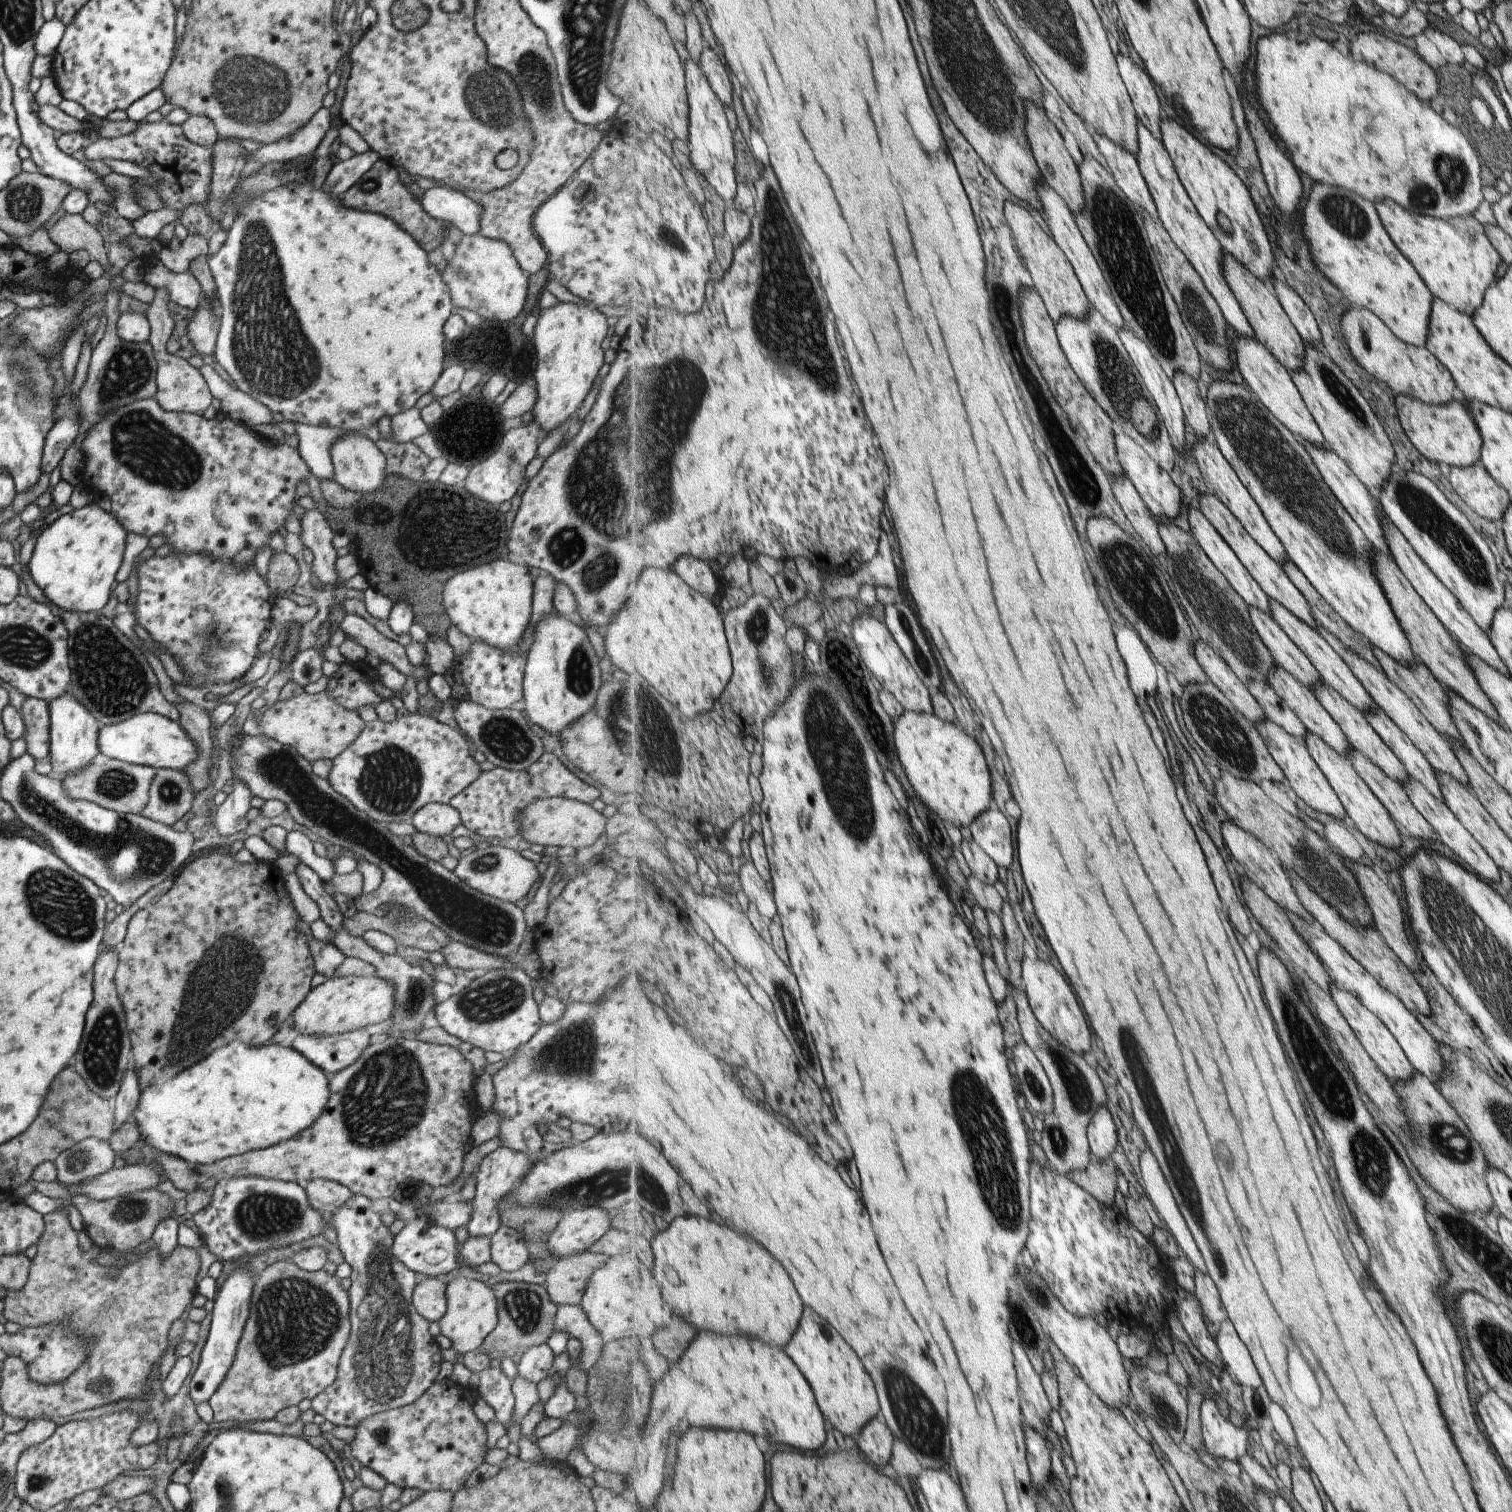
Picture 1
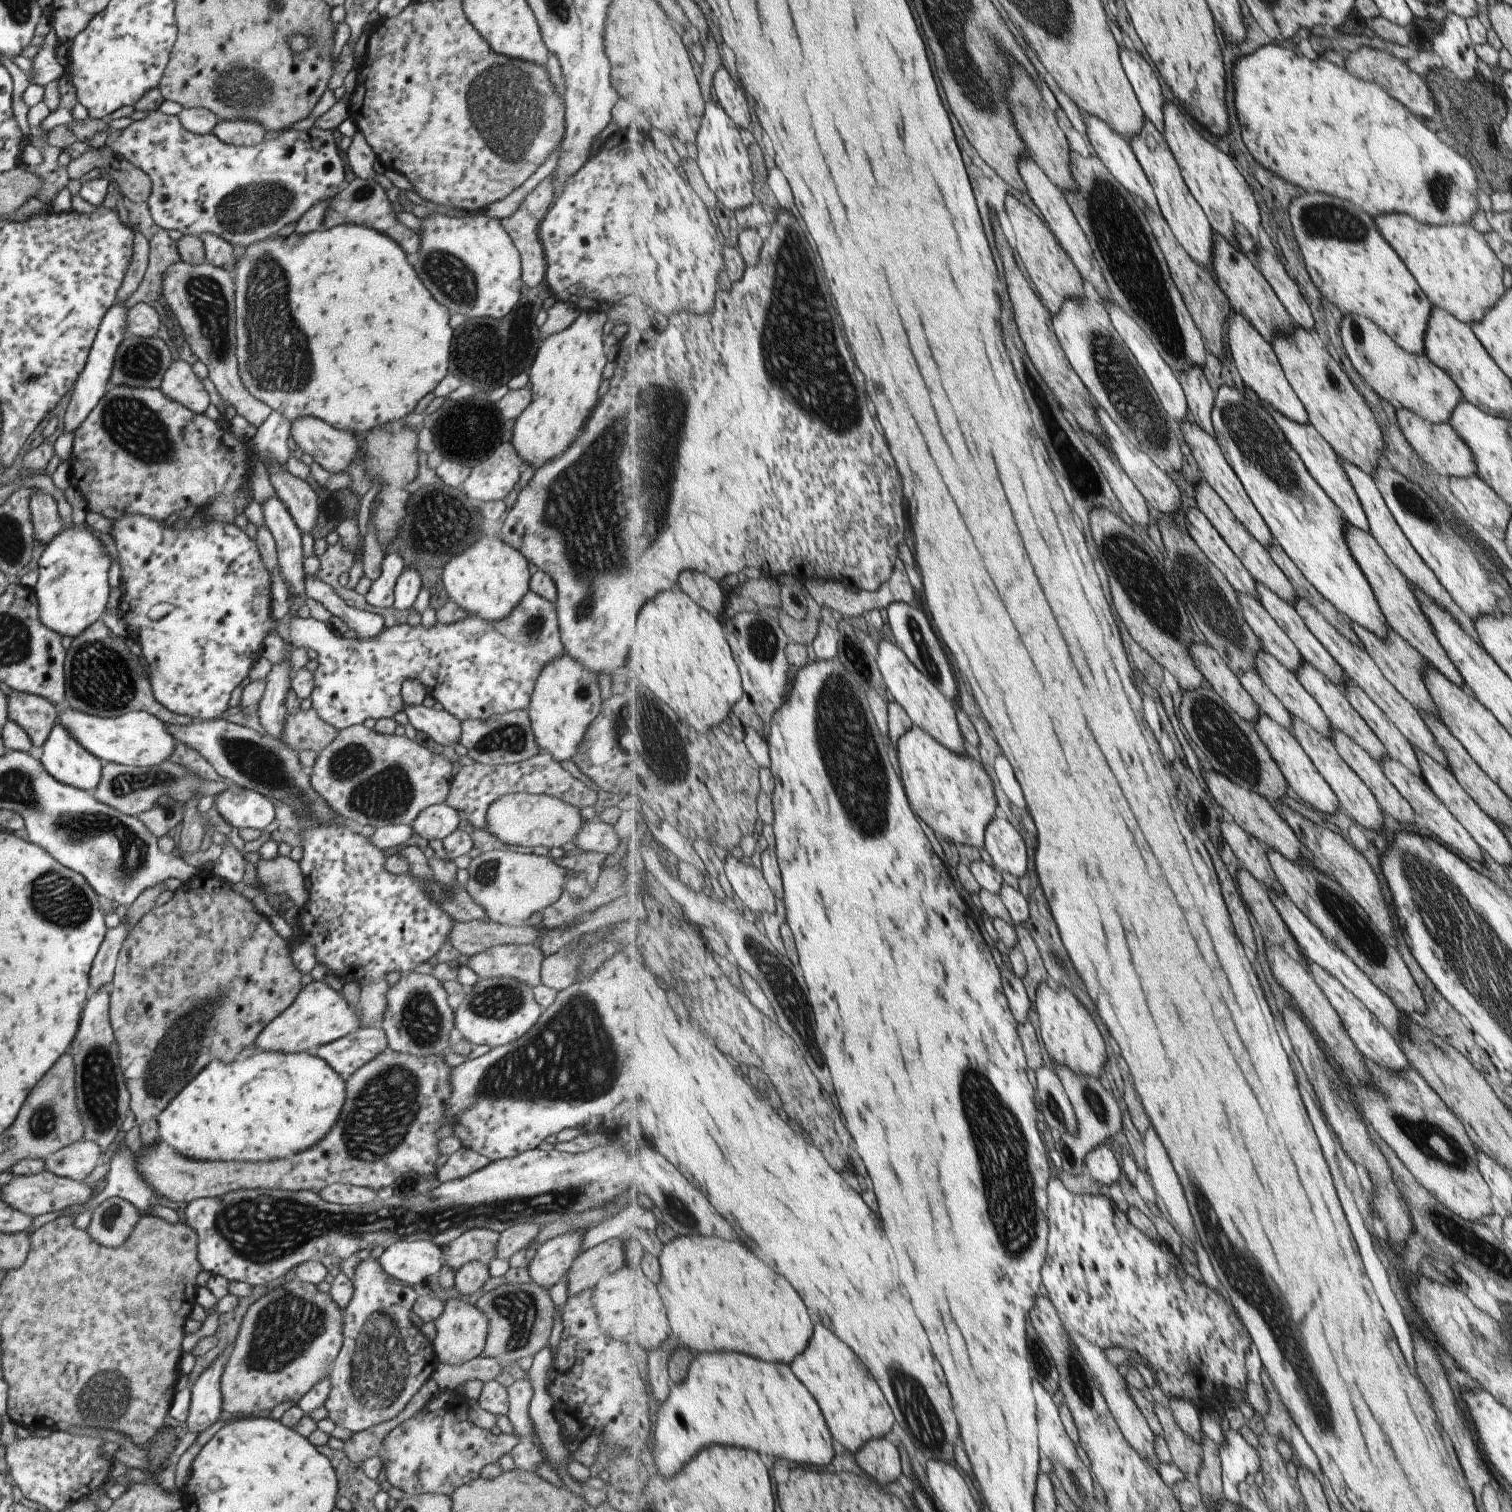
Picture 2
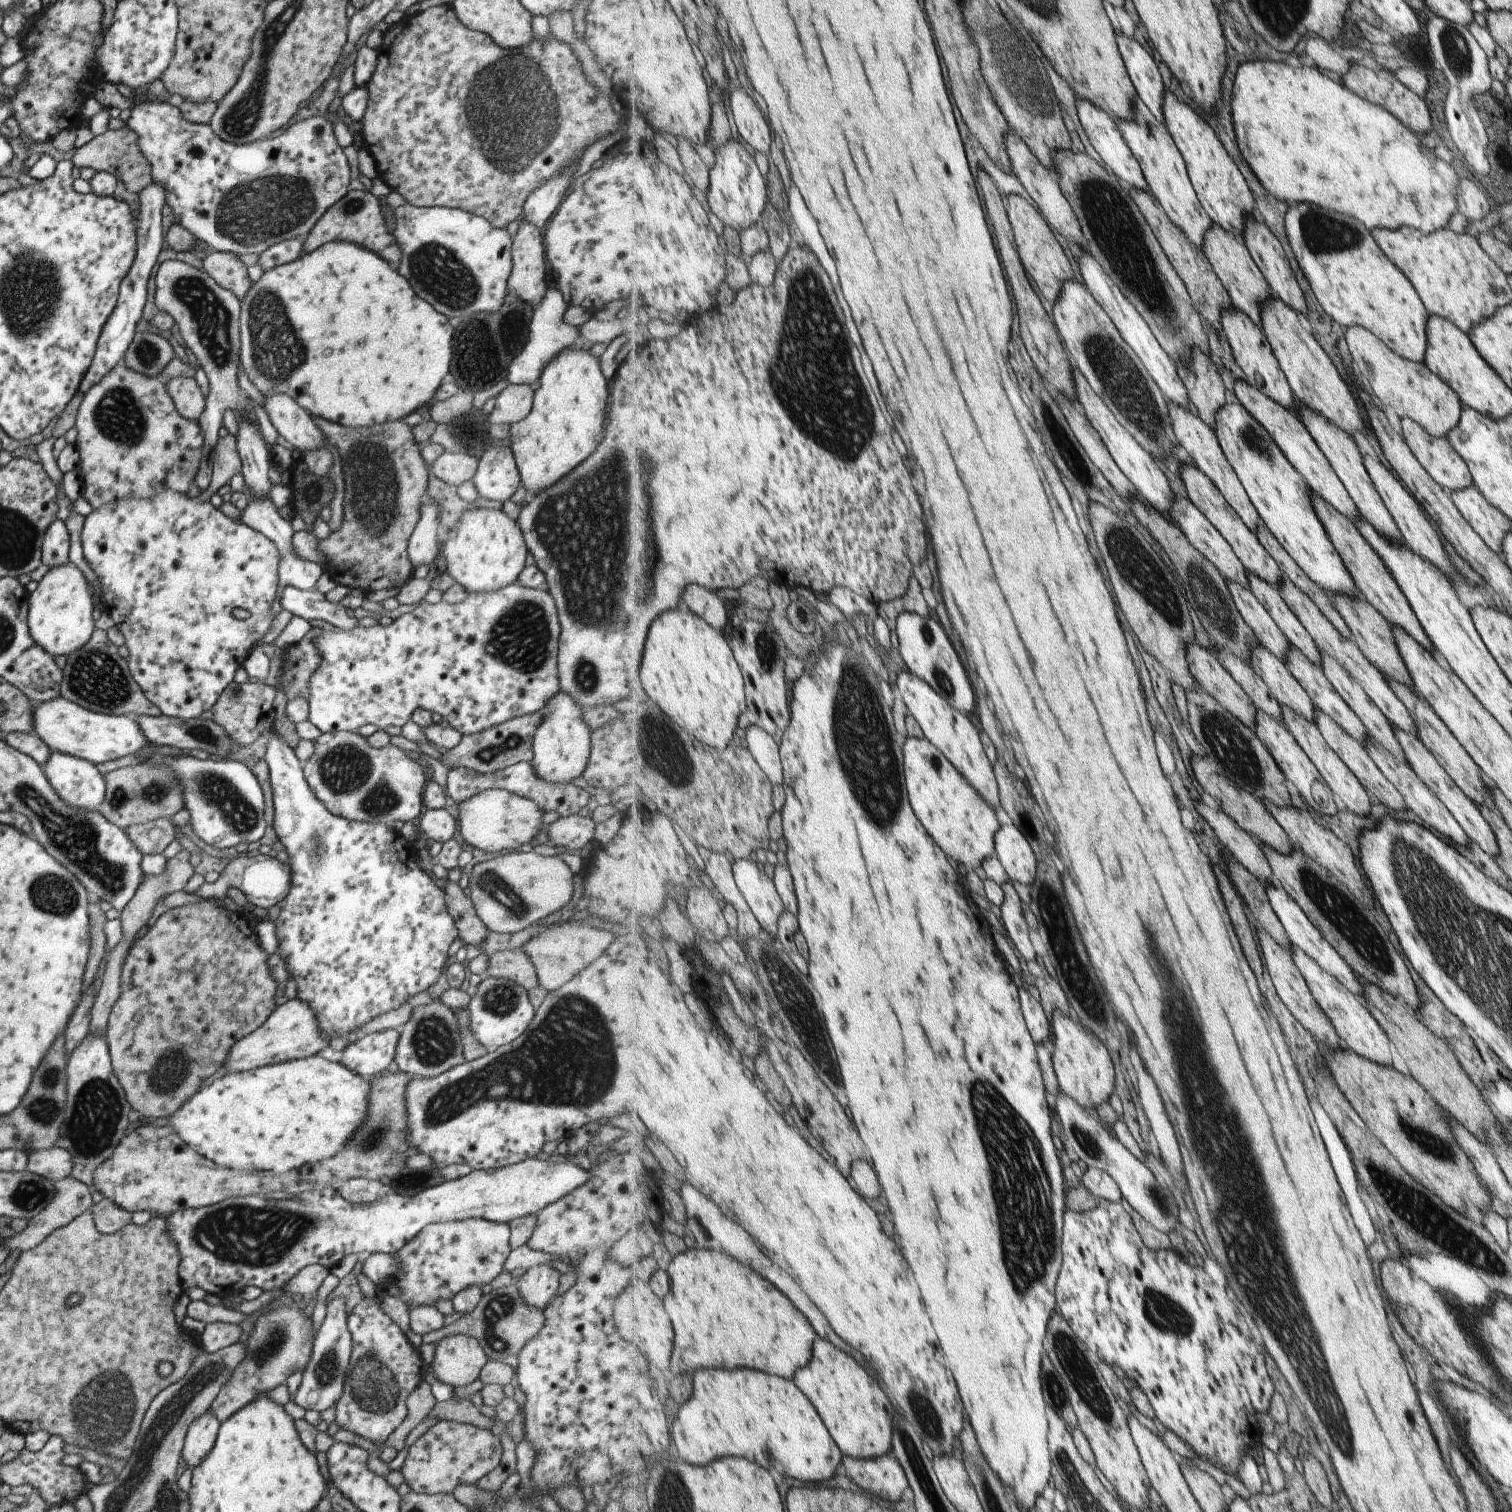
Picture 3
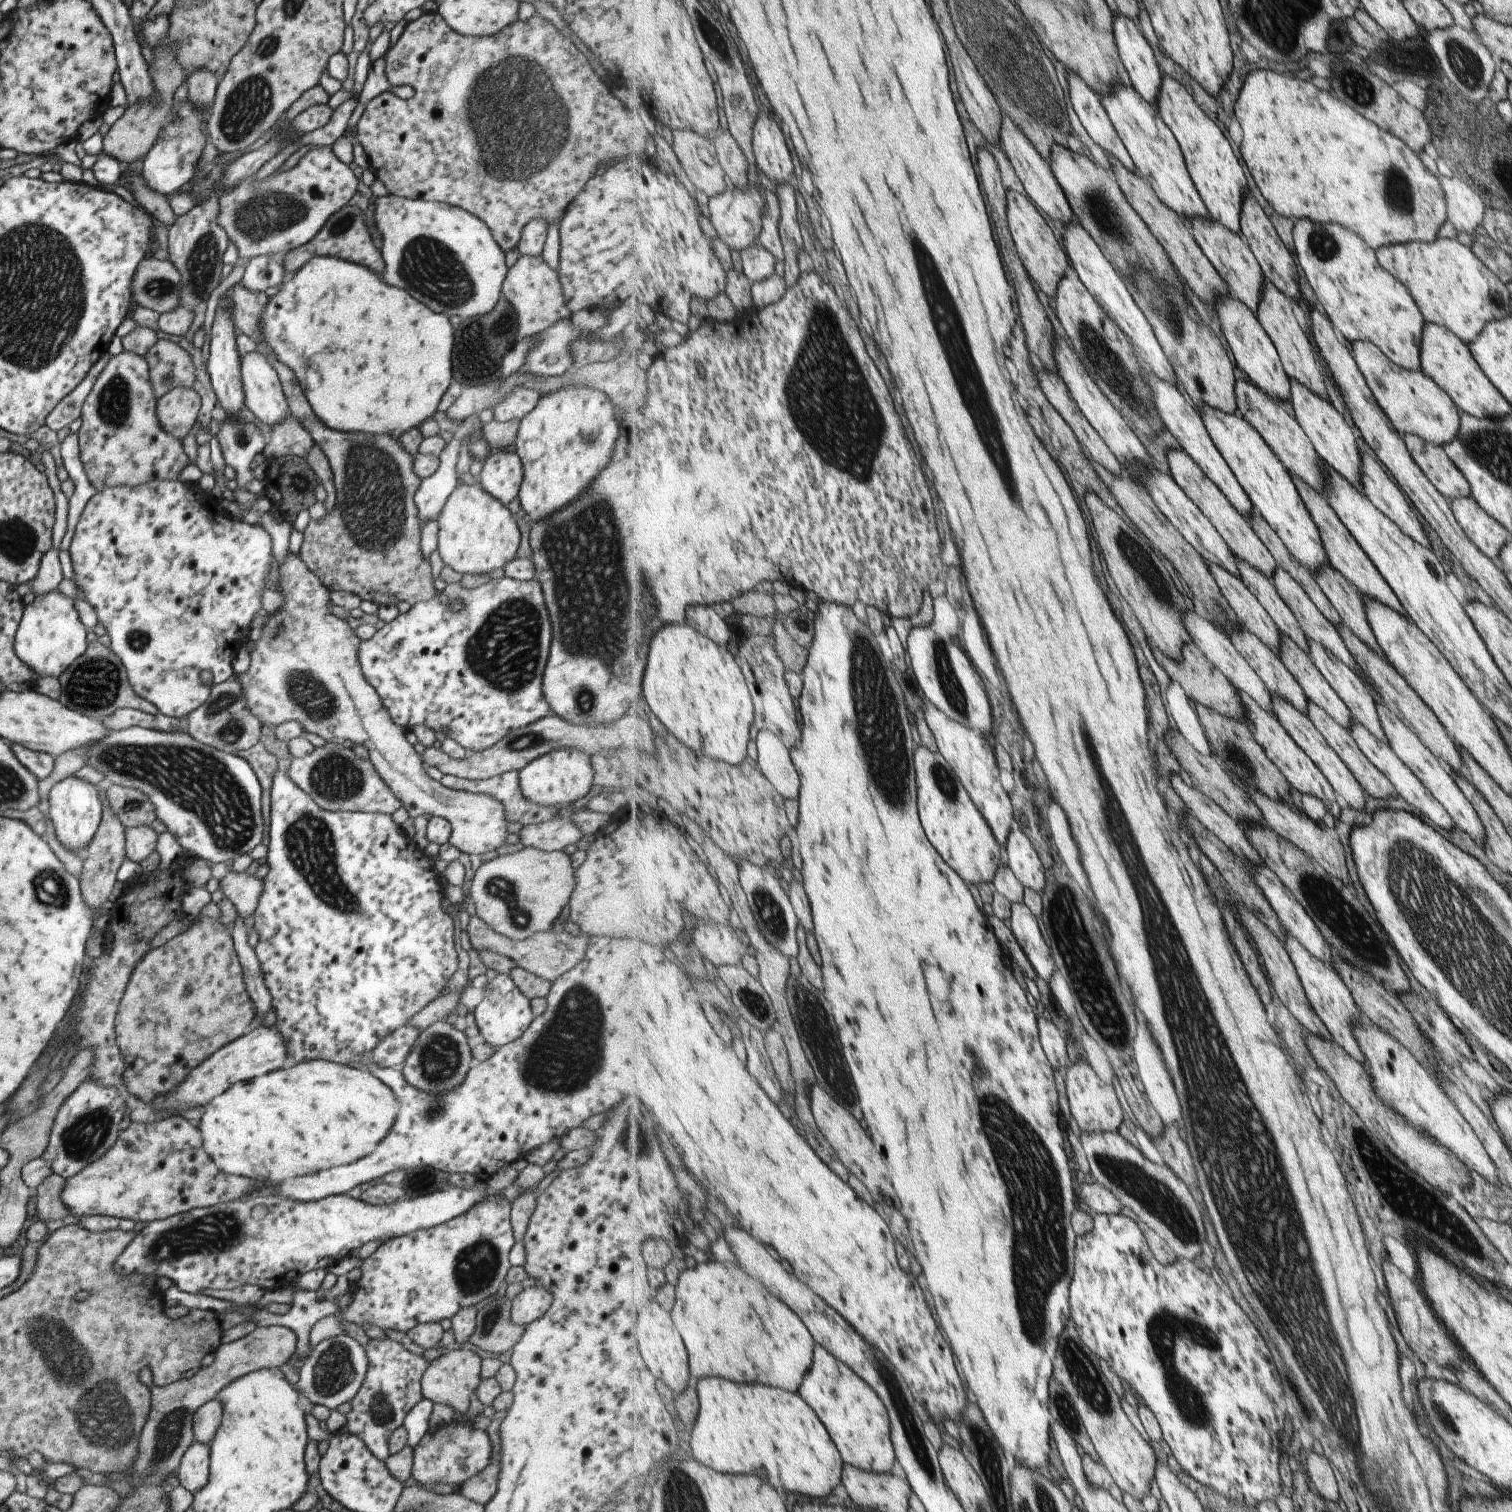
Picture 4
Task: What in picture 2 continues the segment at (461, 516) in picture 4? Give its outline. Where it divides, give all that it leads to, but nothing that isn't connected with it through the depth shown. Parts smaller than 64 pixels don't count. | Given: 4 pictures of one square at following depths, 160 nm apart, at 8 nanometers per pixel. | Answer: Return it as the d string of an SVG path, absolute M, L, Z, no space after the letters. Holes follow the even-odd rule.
M498 534L478 536L474 543L447 560L443 568L443 588L448 598L465 610L467 615L477 615L488 621L504 619L517 606L518 600L528 591L529 572L527 560L518 550L500 539Z

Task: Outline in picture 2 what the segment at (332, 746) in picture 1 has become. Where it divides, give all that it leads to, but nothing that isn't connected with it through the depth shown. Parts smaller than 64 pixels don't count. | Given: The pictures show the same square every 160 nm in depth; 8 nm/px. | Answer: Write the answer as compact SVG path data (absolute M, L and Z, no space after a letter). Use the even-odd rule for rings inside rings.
M310 707L307 711L286 714L282 725L282 742L295 753L300 750L312 750L317 754L335 738L337 730L325 724L316 711Z

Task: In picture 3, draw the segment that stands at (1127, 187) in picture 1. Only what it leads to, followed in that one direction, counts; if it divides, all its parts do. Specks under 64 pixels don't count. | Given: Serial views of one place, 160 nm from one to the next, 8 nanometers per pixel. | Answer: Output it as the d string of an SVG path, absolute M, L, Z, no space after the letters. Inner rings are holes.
M1077 96L1078 115L1080 116L1080 129L1086 134L1090 140L1090 144L1094 150L1099 154L1103 160L1105 167L1117 174L1120 180L1129 188L1140 188L1151 192L1149 183L1145 178L1139 161L1135 158L1131 147L1127 144L1121 129L1119 128L1116 120L1105 112L1101 106L1094 105L1090 100L1082 99Z

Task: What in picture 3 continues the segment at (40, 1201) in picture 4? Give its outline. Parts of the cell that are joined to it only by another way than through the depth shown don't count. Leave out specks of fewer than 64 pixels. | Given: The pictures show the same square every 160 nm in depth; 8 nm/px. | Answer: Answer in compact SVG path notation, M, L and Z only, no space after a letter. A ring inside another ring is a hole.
M71 1176L52 1181L52 1185L54 1186L54 1193L50 1201L41 1209L41 1212L28 1219L28 1225L20 1233L12 1234L12 1237L5 1242L8 1252L14 1248L23 1252L37 1246L50 1232L73 1220L74 1216L87 1210L93 1203L88 1186Z

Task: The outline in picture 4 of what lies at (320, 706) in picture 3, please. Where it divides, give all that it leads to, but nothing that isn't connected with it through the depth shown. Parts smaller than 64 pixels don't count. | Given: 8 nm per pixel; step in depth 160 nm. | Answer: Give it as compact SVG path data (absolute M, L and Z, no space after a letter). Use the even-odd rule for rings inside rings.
M502 574L471 589L461 586L460 583L446 584L437 598L411 605L407 612L399 613L393 620L385 623L381 629L376 630L372 637L366 641L361 640L357 649L357 658L363 678L375 689L382 706L385 707L390 719L399 728L411 730L415 725L423 725L435 732L439 730L447 739L459 744L462 749L476 753L490 749L496 742L501 741L509 731L524 727L550 714L548 704L542 696L540 684L551 637L550 618L546 611L540 584L535 578L528 581L518 581ZM453 599L459 599L462 602L461 609L448 608L448 604L452 603Z

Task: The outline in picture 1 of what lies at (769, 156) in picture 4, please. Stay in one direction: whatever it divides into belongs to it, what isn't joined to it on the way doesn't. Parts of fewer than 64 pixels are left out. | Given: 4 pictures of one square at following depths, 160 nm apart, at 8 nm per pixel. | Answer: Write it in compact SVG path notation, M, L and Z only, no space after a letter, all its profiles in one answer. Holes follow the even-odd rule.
M705 44L703 48L703 52L701 52L700 63L716 95L724 102L725 106L732 107L733 84L731 84L729 70L727 70L727 66L717 58L715 52L707 50L707 44Z

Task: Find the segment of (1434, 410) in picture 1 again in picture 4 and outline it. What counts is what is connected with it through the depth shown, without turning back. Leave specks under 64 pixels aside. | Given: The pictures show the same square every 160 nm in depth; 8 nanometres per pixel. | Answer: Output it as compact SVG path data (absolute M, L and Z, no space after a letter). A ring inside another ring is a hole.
M1407 433L1403 434L1403 439L1417 466L1448 501L1470 496L1468 482L1460 469L1447 458L1442 447L1426 443Z

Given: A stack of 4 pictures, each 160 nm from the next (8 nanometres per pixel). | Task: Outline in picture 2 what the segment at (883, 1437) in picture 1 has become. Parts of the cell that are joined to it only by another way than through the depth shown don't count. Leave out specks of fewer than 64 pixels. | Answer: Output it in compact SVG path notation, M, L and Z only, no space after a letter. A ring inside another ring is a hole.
M871 1439L854 1455L858 1466L879 1484L902 1481L902 1456L892 1439Z

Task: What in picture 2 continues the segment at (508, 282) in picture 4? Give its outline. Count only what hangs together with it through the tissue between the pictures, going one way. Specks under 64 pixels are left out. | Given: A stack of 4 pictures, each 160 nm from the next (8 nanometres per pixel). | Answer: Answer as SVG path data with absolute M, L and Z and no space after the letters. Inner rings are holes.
M551 172L545 177L525 198L519 205L519 208L510 217L503 219L497 219L501 226L504 227L505 232L510 236L512 243L515 245L517 252L520 256L520 271L521 282L527 286L527 288L535 288L537 284L541 284L545 274L545 259L544 250L542 249L540 240L538 239L538 226L542 221L544 214L552 204L553 200L559 189L559 183L555 183L552 180Z

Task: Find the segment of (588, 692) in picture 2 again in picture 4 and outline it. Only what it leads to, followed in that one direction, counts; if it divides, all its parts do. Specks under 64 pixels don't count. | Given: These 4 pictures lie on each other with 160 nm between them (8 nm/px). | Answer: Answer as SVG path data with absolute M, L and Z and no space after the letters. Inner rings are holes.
M556 749L518 770L518 785L525 800L539 806L567 806L589 792L594 770L590 758L577 749Z

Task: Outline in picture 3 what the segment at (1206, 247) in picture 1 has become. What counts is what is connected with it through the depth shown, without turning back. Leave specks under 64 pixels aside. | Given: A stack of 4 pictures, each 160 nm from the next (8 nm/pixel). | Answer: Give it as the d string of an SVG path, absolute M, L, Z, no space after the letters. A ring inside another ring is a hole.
M1138 94L1135 98L1134 113L1133 120L1119 119L1117 124L1135 158L1139 161L1151 192L1160 200L1171 220L1183 229L1189 240L1197 247L1203 248L1208 231L1211 230L1215 222L1208 215L1204 204L1201 204L1200 196L1188 173L1188 165L1176 140L1167 130L1165 123L1151 112L1148 104L1145 104Z

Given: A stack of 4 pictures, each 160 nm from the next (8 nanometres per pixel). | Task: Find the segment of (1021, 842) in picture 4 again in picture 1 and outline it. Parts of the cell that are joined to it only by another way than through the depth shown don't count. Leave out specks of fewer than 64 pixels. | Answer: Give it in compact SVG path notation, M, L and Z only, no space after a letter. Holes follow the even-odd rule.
M1001 810L985 811L980 814L970 826L973 840L1001 868L1011 868L1015 862L1015 844L1013 830L1007 816Z

